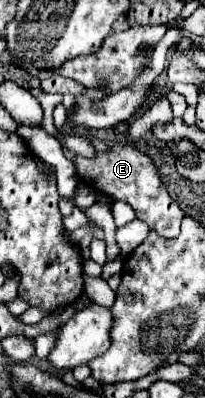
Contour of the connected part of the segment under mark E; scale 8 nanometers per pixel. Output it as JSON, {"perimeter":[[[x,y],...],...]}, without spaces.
{"perimeter":[[[113,141],[113,143],[109,143],[109,151],[97,151],[97,155],[93,159],[75,155],[73,163],[75,163],[75,171],[83,183],[91,185],[95,191],[99,191],[103,195],[109,195],[115,201],[129,203],[133,207],[137,219],[145,221],[149,225],[149,229],[157,231],[161,237],[169,237],[169,239],[177,237],[179,225],[181,225],[181,219],[185,217],[185,213],[167,193],[151,157],[147,153],[143,153],[139,147],[135,147],[129,141]]]}

